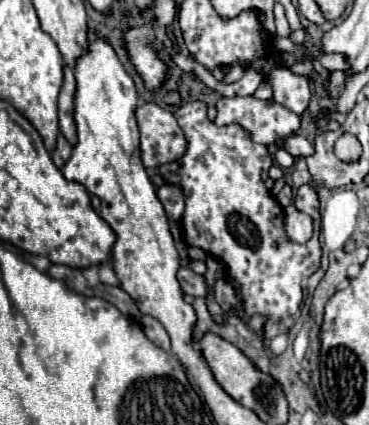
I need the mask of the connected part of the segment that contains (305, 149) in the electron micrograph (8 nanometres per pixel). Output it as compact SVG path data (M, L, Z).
M292 134L284 140L284 150L288 154L292 154L294 158L298 156L310 156L312 154L312 142L308 142L304 136L298 136L298 134Z

